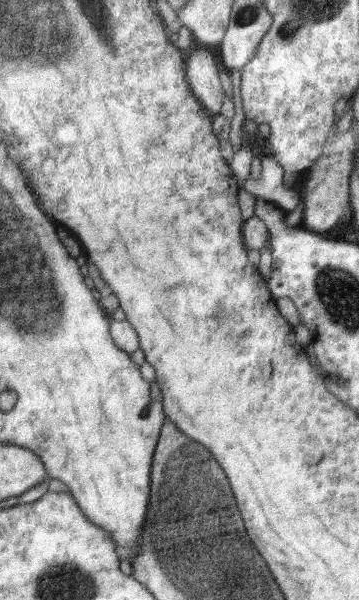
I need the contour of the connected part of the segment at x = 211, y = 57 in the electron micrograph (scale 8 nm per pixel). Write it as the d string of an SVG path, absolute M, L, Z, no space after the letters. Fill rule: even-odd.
M194 44L187 54L189 81L194 93L200 98L212 116L220 114L225 91L218 75L218 61L216 53L210 47Z

